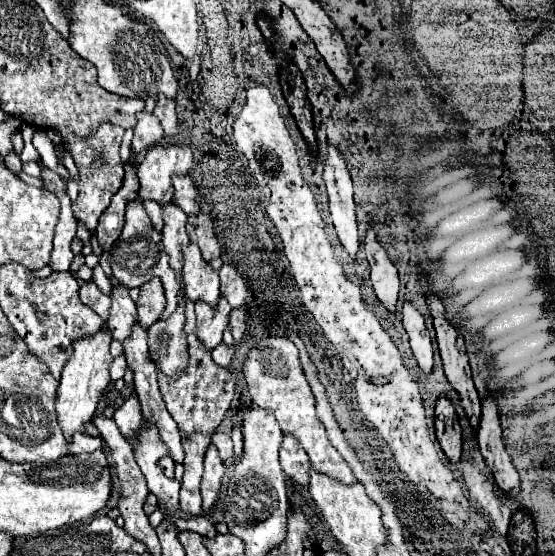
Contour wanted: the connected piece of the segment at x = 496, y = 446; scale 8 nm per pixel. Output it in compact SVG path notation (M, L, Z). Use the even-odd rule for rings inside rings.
M485 401L483 403L483 415L477 431L477 441L479 441L479 451L487 463L487 467L493 473L495 483L501 487L503 493L507 489L513 489L511 497L517 499L521 493L521 481L519 473L511 463L511 457L507 455L503 441L501 441L501 425L499 425L499 411L495 403Z

